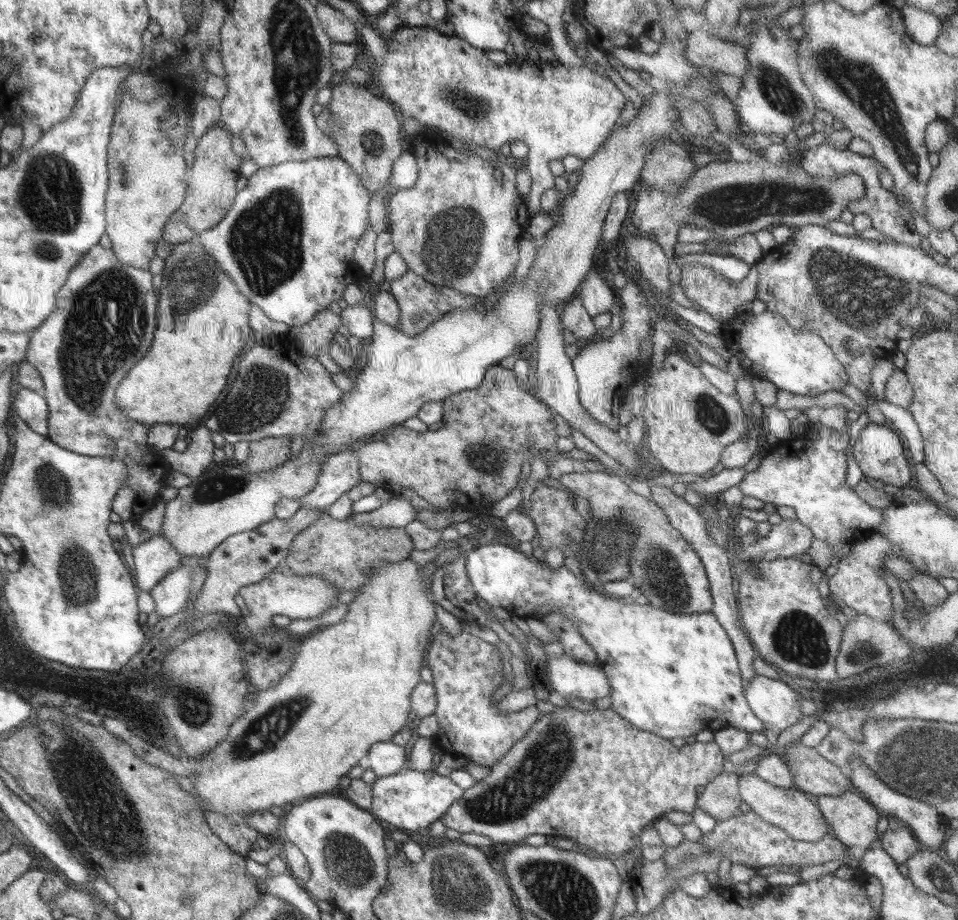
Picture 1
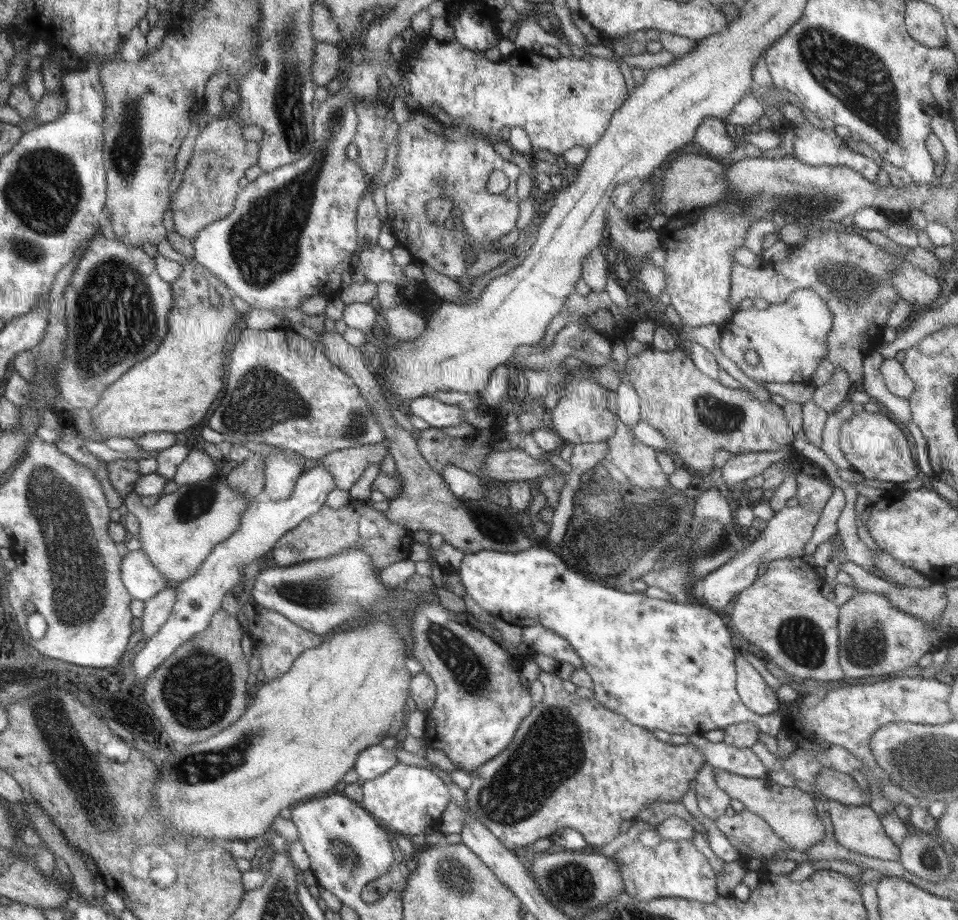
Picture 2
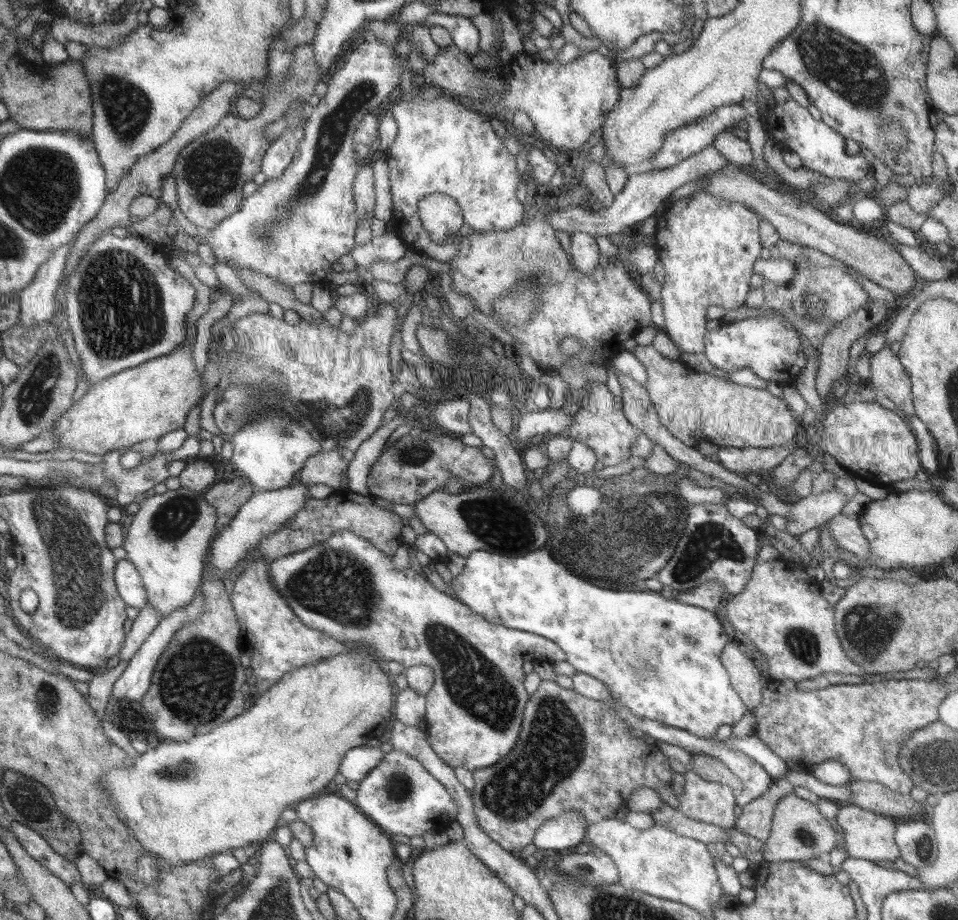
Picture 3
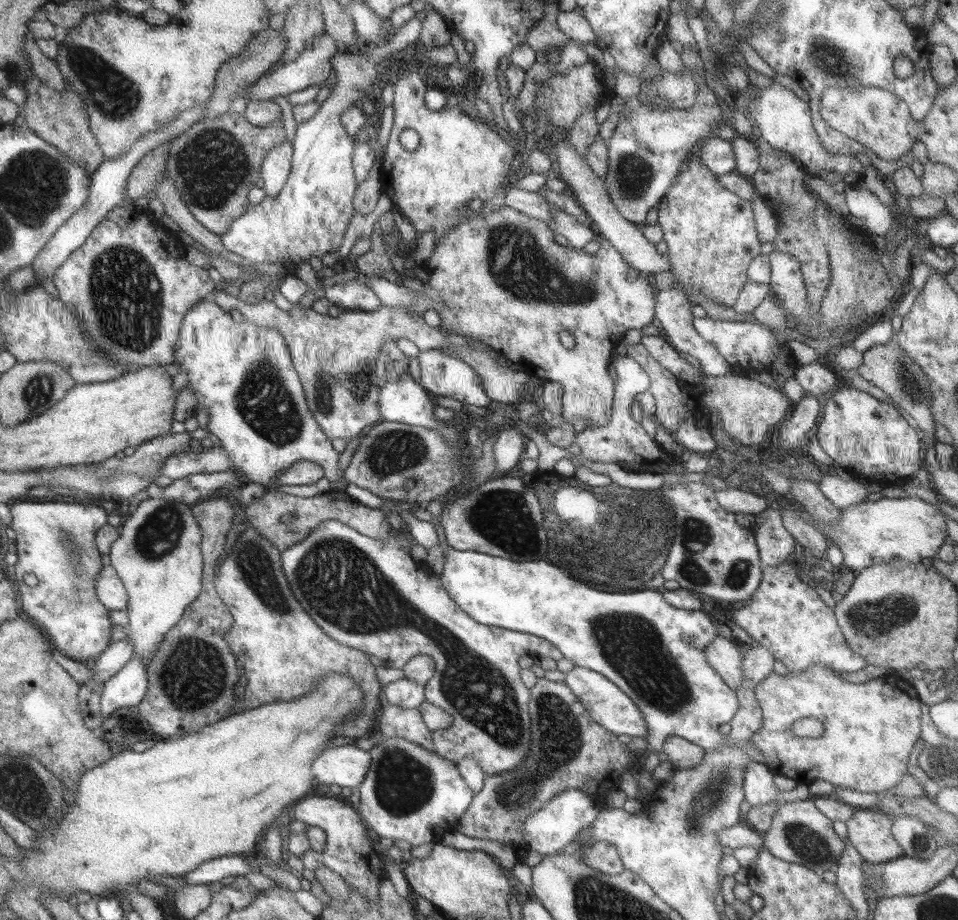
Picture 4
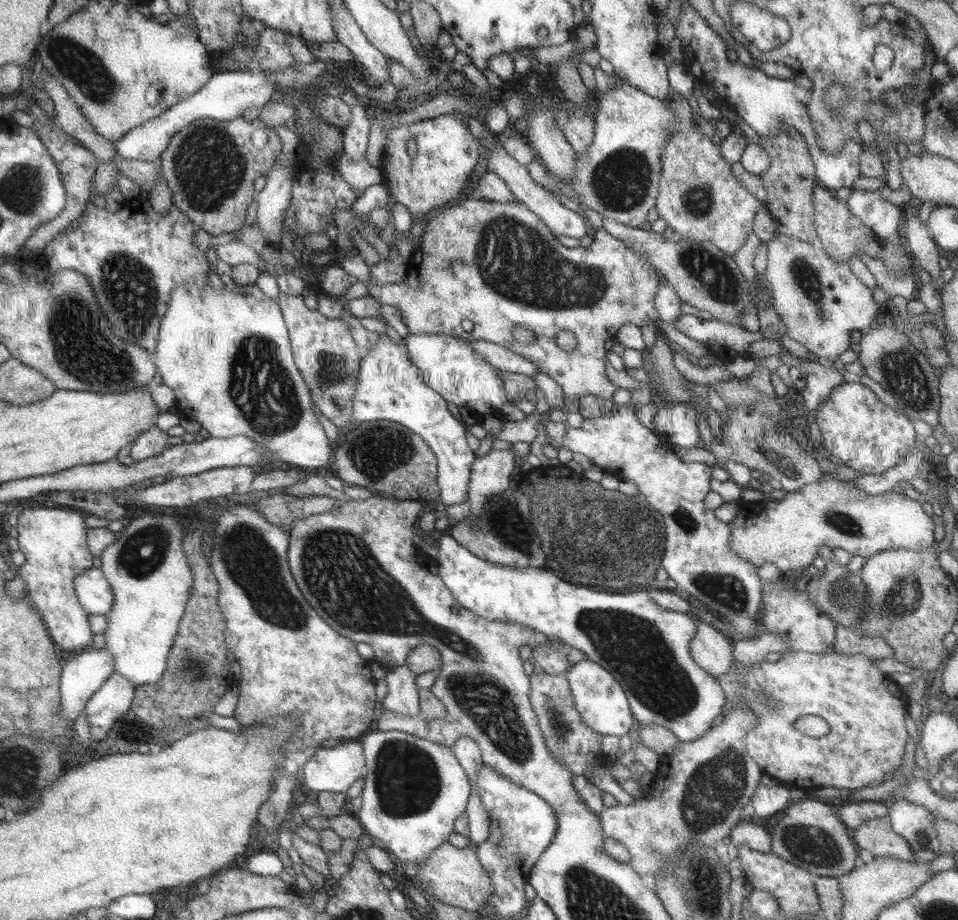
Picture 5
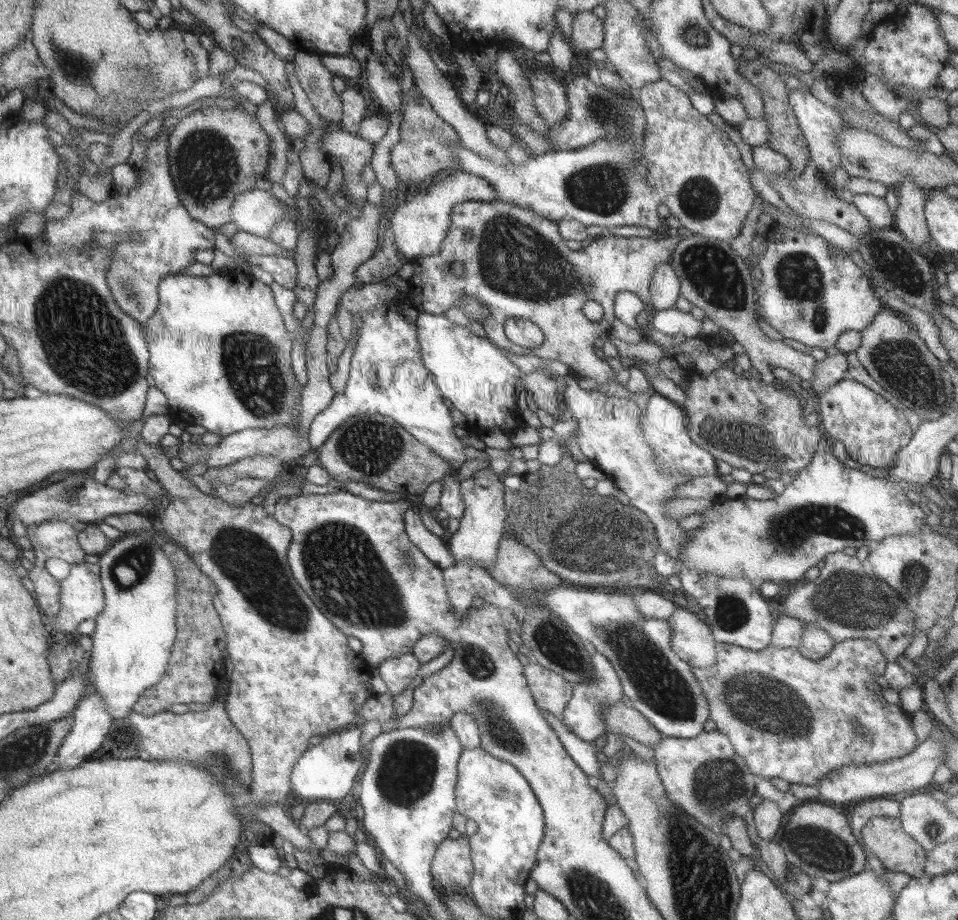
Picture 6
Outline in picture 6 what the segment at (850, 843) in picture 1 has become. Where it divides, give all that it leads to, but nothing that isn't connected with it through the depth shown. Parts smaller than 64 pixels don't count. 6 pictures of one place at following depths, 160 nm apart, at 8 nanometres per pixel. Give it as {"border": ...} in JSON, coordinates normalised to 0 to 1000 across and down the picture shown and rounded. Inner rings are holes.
{"border":[[[914,887],[909,889],[899,902],[899,915],[911,929],[921,936],[927,947],[945,948],[952,953],[965,952],[968,925],[949,907],[944,904],[939,888]]]}

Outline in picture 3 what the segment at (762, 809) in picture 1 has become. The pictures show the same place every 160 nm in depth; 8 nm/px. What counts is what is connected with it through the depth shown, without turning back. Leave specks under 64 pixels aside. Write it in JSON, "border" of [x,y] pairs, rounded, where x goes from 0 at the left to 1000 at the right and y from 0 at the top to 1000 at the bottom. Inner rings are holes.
{"border":[[[733,818],[720,822],[720,829],[731,848],[757,852],[767,863],[776,859],[776,850],[754,828]],[[828,861],[820,863],[809,874],[805,905],[796,920],[797,937],[846,935],[864,930],[874,918],[875,905],[871,897],[871,892],[864,892],[849,872],[839,870]]]}

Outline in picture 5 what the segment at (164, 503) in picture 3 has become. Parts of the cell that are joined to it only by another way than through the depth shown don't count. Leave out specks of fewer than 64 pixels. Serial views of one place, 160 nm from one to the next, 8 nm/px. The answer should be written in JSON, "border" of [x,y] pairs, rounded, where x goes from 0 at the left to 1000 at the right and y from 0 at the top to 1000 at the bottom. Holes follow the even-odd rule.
{"border":[[[154,559],[140,563],[124,579],[119,591],[113,593],[103,604],[110,624],[118,641],[119,658],[111,668],[110,705],[117,711],[119,733],[125,733],[138,741],[140,746],[163,743],[171,734],[174,726],[175,711],[182,693],[187,690],[188,676],[196,654],[203,627],[196,613],[192,595],[188,563],[177,559]]]}

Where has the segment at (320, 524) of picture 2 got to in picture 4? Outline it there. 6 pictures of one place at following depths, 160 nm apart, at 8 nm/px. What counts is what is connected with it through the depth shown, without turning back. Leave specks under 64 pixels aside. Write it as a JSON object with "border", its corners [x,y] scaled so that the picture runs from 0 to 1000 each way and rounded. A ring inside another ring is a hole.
{"border":[[[283,529],[276,535],[271,542],[257,550],[256,554],[258,568],[262,570],[265,576],[275,580],[276,585],[283,586],[283,589],[286,589],[293,600],[317,587],[339,565],[355,565],[362,568],[363,572],[370,573],[376,579],[392,586],[401,586],[407,580],[409,573],[403,559],[396,553],[379,549],[365,540],[360,533],[348,530],[336,538],[318,541],[288,534],[286,529]]]}

